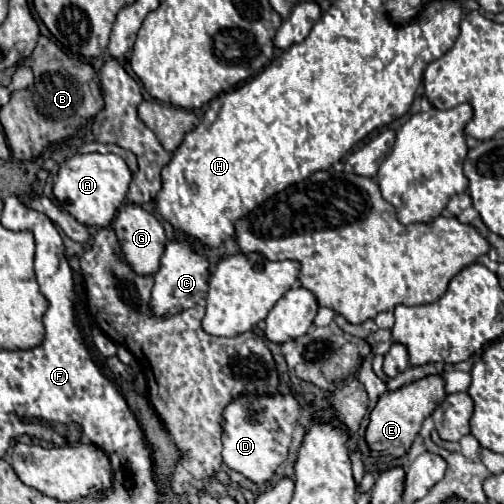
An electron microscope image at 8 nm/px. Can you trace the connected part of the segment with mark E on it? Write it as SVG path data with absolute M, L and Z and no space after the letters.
M425 376L421 380L415 380L407 386L401 386L399 390L385 392L377 406L371 412L371 424L367 428L367 444L371 450L391 456L405 456L419 434L421 422L431 416L431 412L443 402L445 398L445 378L443 376Z

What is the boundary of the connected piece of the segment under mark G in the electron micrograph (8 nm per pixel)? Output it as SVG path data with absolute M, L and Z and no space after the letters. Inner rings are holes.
M125 202L117 212L117 218L113 222L113 230L115 230L117 238L119 238L125 262L131 264L131 268L137 274L155 274L155 270L159 270L159 258L163 254L167 236L165 236L163 224L151 212L147 212L139 204Z

